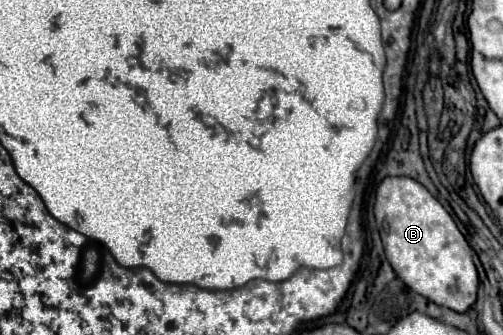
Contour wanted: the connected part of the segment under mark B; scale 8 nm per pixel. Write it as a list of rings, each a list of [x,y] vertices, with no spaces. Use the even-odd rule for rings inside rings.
[[[387,176],[377,188],[375,220],[377,220],[377,228],[379,228],[383,248],[385,248],[391,268],[395,270],[399,280],[403,280],[413,292],[455,312],[467,312],[475,304],[479,276],[473,263],[474,251],[463,238],[463,234],[459,232],[449,212],[431,196],[431,192],[423,184],[405,176]]]

